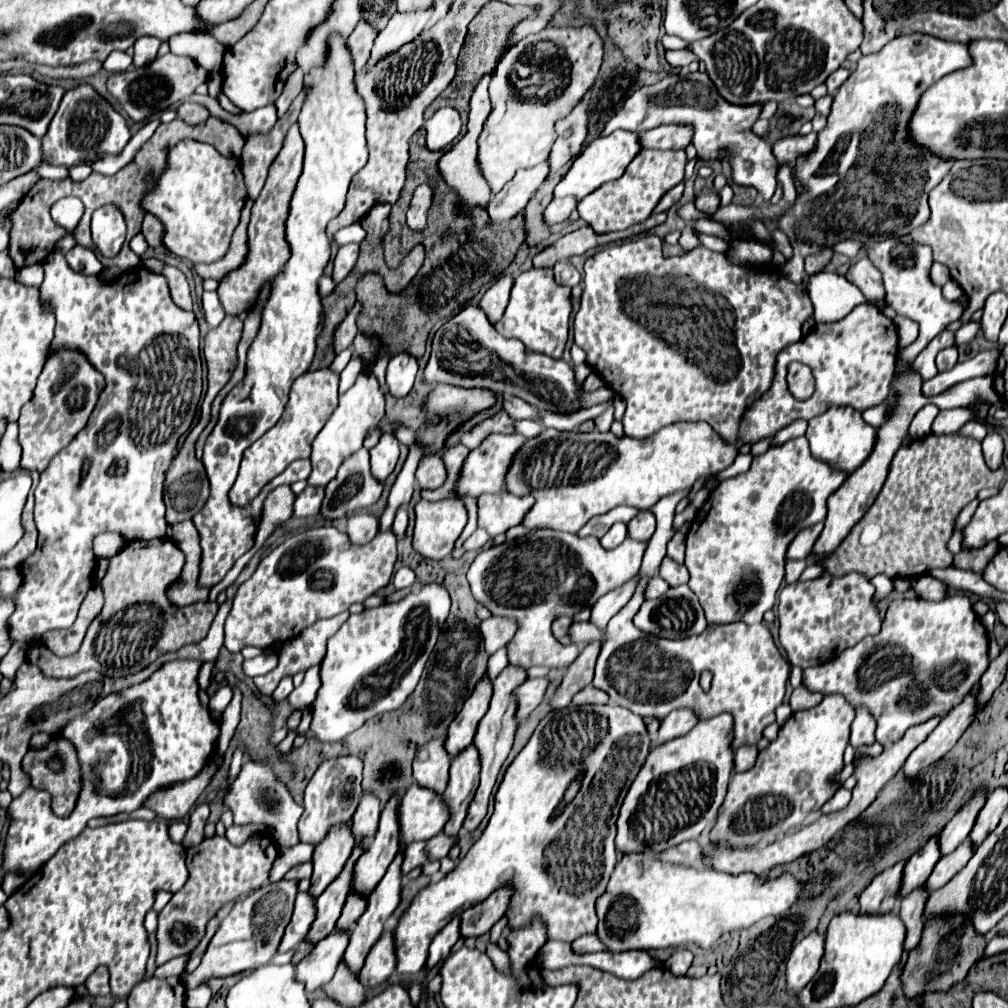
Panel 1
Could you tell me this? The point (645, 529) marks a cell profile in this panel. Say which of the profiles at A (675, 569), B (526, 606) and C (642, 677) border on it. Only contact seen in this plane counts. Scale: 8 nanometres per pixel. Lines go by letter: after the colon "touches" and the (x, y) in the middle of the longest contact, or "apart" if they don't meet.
A: apart
B: touches (637, 539)
C: touches (655, 524)

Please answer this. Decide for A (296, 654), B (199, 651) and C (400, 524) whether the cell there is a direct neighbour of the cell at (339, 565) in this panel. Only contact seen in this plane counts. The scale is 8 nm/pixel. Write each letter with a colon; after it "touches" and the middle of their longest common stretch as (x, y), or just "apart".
A: touches (314, 623)
B: touches (224, 622)
C: touches (394, 534)

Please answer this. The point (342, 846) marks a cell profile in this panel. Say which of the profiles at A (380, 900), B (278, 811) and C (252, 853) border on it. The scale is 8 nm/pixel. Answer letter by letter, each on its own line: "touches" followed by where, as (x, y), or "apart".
A: apart
B: apart
C: apart

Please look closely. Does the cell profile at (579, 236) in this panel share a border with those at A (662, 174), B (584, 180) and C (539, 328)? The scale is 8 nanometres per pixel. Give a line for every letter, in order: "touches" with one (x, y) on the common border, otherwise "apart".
A: touches (593, 229)
B: apart
C: touches (542, 267)

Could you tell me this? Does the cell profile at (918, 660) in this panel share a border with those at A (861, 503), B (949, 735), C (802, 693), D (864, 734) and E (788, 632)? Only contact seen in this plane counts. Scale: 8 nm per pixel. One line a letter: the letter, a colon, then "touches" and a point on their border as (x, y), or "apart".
A: apart
B: touches (960, 701)
C: touches (813, 691)
D: touches (873, 717)
E: touches (847, 648)

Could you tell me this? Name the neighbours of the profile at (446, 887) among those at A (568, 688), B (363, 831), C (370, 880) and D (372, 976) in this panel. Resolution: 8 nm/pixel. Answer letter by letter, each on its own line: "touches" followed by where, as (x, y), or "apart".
A: touches (561, 708)
B: apart
C: apart
D: touches (395, 949)

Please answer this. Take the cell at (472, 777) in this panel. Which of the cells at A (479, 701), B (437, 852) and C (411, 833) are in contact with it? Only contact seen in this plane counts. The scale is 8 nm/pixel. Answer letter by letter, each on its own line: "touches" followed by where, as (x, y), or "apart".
A: touches (462, 750)
B: touches (449, 835)
C: touches (448, 810)

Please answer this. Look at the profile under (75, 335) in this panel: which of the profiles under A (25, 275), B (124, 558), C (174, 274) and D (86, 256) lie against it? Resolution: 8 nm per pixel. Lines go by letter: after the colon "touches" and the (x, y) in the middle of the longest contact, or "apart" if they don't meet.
A: touches (43, 274)
B: touches (145, 540)
C: touches (171, 296)
D: touches (77, 271)

